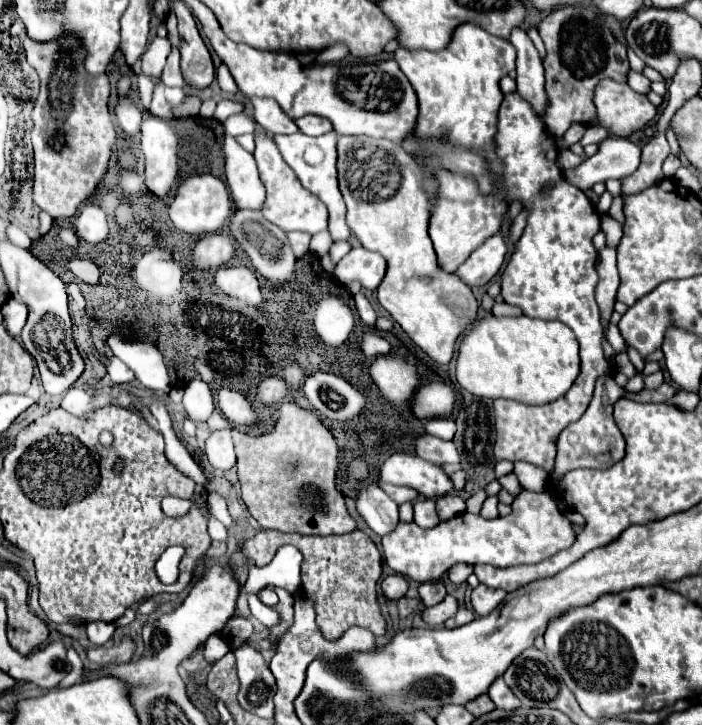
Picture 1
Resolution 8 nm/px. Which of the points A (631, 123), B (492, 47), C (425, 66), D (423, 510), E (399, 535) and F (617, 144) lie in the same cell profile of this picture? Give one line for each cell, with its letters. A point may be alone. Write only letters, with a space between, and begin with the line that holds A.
A
B C
D
E
F

